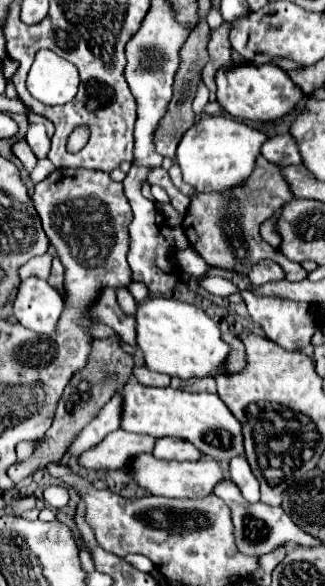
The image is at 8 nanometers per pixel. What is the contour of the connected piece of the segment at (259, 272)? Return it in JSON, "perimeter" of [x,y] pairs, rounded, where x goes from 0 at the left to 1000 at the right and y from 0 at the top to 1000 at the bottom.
{"perimeter":[[[809,442],[803,449],[785,449],[778,459],[766,462],[766,480],[778,486],[809,486],[809,483],[828,483],[828,480],[858,480],[871,473],[877,473],[871,459],[846,445],[828,445],[828,442]]]}

